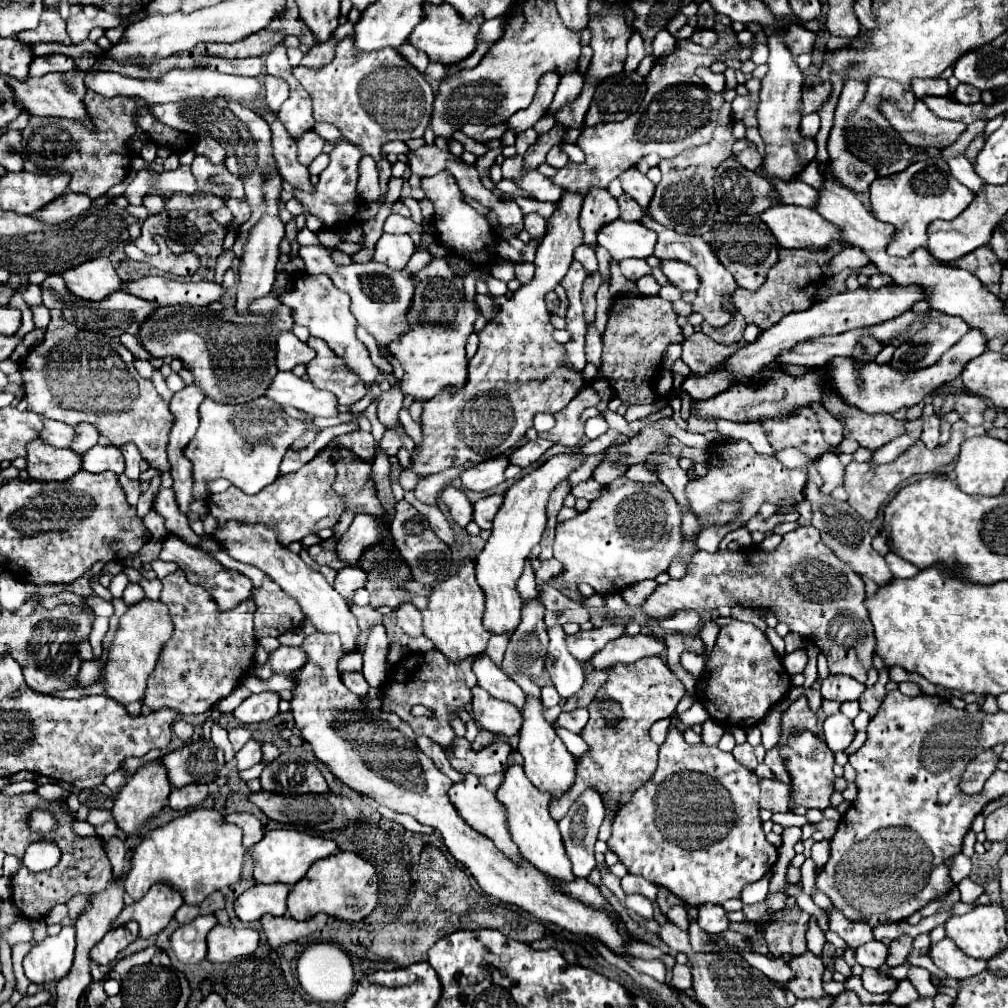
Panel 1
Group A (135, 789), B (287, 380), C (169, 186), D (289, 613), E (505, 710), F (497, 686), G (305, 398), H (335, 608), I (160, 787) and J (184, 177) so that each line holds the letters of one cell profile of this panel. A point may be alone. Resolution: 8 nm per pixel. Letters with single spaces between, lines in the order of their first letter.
A I
B G
C J
D
E
F
H

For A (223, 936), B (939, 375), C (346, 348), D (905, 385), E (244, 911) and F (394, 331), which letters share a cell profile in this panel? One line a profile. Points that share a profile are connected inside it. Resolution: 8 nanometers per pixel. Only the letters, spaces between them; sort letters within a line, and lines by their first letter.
A
B D
C
E
F

